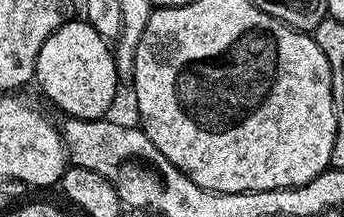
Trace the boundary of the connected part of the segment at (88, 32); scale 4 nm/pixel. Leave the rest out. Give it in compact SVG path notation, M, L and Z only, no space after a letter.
M65 21L36 54L35 82L65 116L73 119L102 119L116 99L116 56L109 40L103 39L86 21Z

